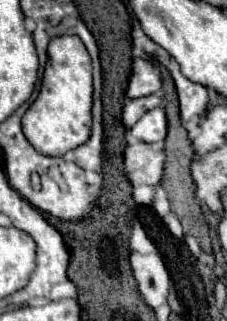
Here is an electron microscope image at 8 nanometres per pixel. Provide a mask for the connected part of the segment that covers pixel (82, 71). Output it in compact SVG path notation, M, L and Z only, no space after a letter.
M74 35L56 37L48 45L48 67L44 71L38 99L22 117L26 139L38 153L62 157L68 151L84 145L92 129L92 59L84 43Z

